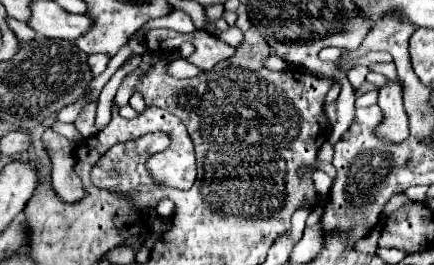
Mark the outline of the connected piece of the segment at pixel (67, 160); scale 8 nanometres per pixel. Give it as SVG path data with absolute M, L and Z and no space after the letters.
M47 128L43 134L43 144L53 160L53 188L57 194L63 198L67 204L75 204L81 198L85 198L87 190L81 182L81 178L75 172L75 156L73 156L73 146L59 134Z

